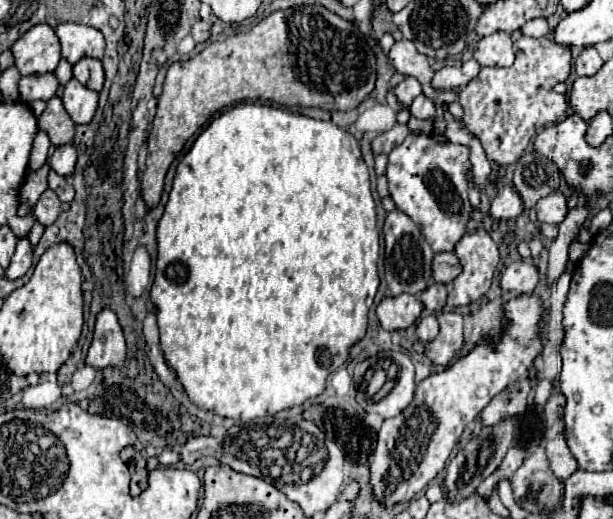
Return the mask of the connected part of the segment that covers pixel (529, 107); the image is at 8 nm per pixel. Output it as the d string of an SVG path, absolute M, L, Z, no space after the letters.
M521 37L513 43L515 63L511 67L481 67L479 75L461 89L459 103L463 107L463 123L475 133L487 153L487 159L500 166L496 184L506 175L506 168L514 164L529 141L537 135L537 129L559 121L565 115L565 95L551 93L551 87L565 81L571 73L571 51L553 43L549 37Z

